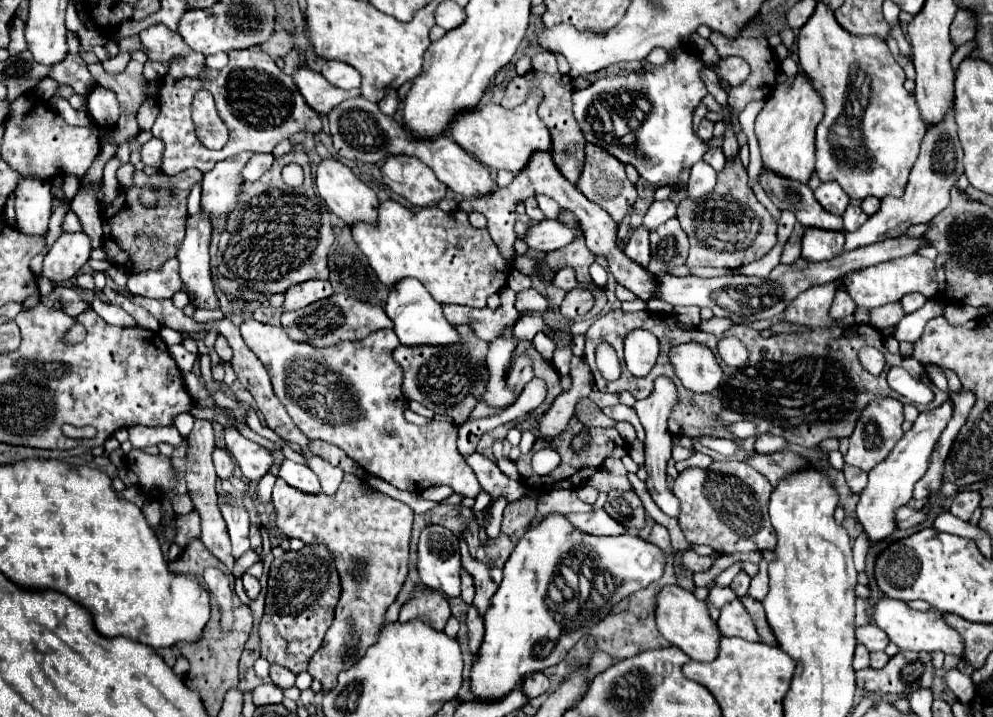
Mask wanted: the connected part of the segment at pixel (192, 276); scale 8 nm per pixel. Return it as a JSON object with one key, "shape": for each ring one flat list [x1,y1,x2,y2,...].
{"shape":[[207,213,201,215,189,215,189,225,187,225,187,237,179,245,177,259,179,259,179,277,183,281,185,293,189,295,189,301,195,307,201,309,219,309,219,297,215,295,215,287,211,281,211,271,209,271,209,239,211,239,211,221]]}

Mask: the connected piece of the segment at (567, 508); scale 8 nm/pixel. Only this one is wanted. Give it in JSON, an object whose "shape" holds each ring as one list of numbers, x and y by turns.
{"shape":[[549,489,541,493,537,511,541,515,551,513,551,511,559,511,559,513,585,513,591,511,593,505,583,503,573,489]]}

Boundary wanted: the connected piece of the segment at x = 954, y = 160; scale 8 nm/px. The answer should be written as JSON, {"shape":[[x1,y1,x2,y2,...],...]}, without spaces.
{"shape":[[955,105,949,107,949,115,943,119,943,123,937,123,937,127,927,127,927,133,921,143,919,159,915,161,915,165,911,169,909,183,903,191,901,199,897,199,897,197,881,199,879,211,875,215,871,215,863,227,845,235,847,251,861,247,861,245,877,243,877,241,883,241,889,237,897,237,913,223,931,221,937,213,941,213,949,205,949,189,957,183,959,175,963,173,963,149,957,139,957,123,953,121,953,115,955,115]]}

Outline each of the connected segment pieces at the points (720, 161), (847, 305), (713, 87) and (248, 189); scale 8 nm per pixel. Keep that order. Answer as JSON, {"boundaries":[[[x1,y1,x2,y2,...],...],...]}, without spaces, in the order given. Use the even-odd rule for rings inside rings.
{"boundaries":[[[717,147,717,149,709,149,709,151,703,155,703,159,705,159,715,171,721,171,721,169,725,167,725,155,723,155,721,147]],[[837,289,835,299,831,303,831,309,829,309,829,315,833,319,843,319,843,317,847,317,851,313,855,313,855,303,851,301,851,297,843,289]],[[701,69,701,79,707,87,707,91,717,99,717,103,721,103,723,107,727,107,727,93,719,87,719,79,711,69]],[[293,149,289,155,275,159,273,167,253,183,247,183,239,207,227,217,225,231,219,239,217,263,223,277,233,279,251,291,273,295,285,293,287,287,309,281,327,279,327,255,333,245,329,209,311,185,311,163,305,151],[287,163,299,163,305,171,301,187,293,189,283,183,281,169]]]}

